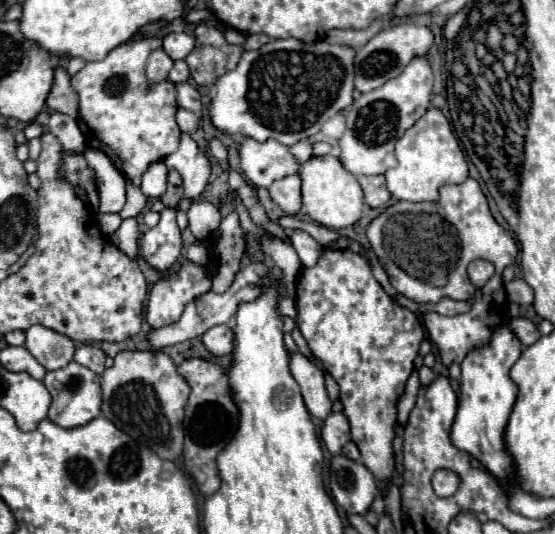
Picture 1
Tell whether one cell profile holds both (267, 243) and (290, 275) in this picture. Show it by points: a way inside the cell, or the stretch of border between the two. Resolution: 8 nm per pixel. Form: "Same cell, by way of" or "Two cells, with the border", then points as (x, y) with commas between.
Same cell, by way of (290, 270)

